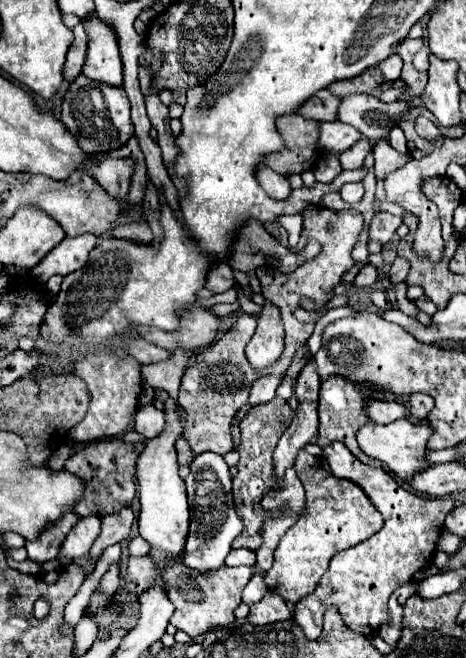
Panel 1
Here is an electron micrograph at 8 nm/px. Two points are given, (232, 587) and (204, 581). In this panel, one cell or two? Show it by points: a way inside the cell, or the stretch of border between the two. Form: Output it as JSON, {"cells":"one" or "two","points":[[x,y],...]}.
{"cells":"one","points":[[218,581]]}

